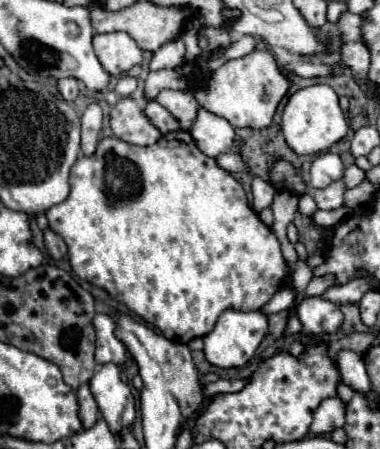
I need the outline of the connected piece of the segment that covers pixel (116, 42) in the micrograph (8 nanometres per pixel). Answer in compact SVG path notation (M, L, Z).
M95 33L93 49L109 75L121 77L143 61L143 51L127 33Z

